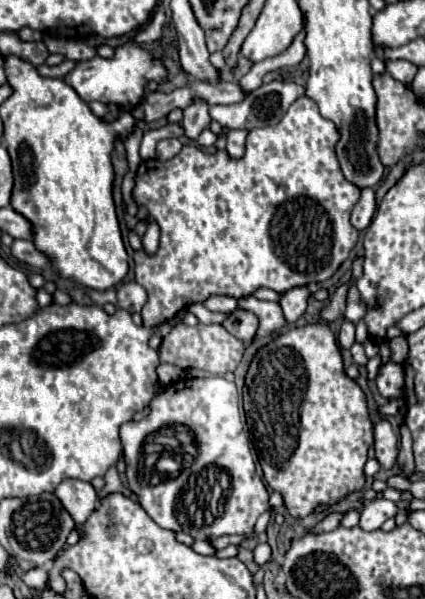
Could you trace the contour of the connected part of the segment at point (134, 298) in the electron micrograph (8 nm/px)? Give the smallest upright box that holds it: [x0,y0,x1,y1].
[117,281,147,313]

